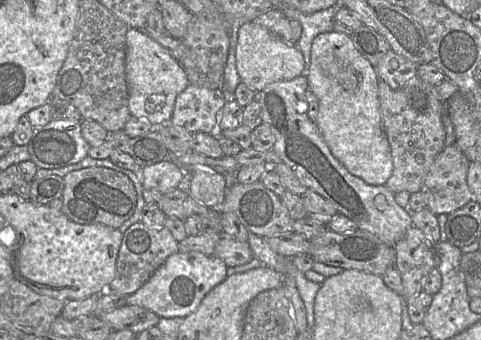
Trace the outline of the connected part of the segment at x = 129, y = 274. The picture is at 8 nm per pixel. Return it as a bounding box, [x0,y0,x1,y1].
[109,222,179,295]

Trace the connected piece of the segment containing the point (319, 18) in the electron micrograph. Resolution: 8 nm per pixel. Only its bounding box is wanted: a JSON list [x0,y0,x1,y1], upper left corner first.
[275,3,342,77]

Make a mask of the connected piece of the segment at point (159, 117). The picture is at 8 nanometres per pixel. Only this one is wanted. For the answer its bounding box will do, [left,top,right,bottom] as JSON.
[126,28,189,128]

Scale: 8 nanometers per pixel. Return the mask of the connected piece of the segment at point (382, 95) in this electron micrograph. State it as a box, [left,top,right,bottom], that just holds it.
[378,75,446,194]

